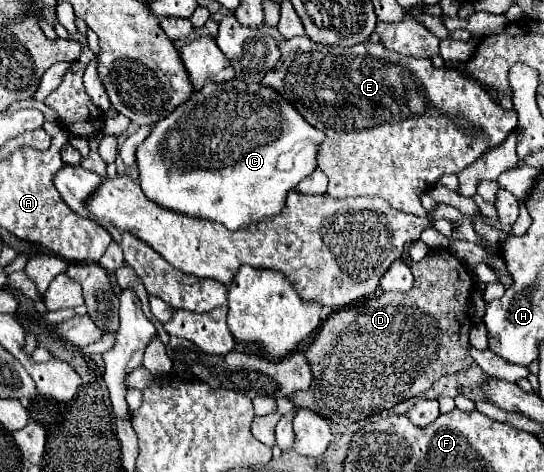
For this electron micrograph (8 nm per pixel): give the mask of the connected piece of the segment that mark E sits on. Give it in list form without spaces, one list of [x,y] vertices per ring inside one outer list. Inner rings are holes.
[[[302,35],[302,37],[292,37],[288,41],[284,41],[280,51],[282,51],[282,57],[280,57],[278,65],[266,73],[262,79],[262,85],[272,87],[280,95],[284,95],[284,99],[288,99],[312,127],[324,131],[326,139],[324,139],[324,143],[320,143],[320,151],[318,151],[316,161],[318,161],[318,169],[322,169],[326,173],[326,177],[330,179],[328,195],[336,197],[336,199],[360,197],[360,195],[382,197],[384,201],[388,201],[398,211],[412,213],[418,217],[426,217],[428,211],[422,207],[420,195],[426,193],[444,173],[446,175],[448,173],[460,173],[462,169],[472,165],[480,155],[484,155],[484,151],[490,151],[492,147],[498,147],[500,143],[504,143],[504,139],[508,139],[508,135],[518,125],[516,111],[514,109],[504,111],[500,107],[500,103],[490,95],[490,91],[486,87],[482,87],[482,83],[476,83],[476,79],[464,75],[458,69],[448,69],[448,67],[436,69],[430,59],[408,59],[408,55],[396,55],[394,51],[388,51],[386,47],[382,47],[380,43],[366,41],[366,43],[360,43],[354,47],[328,47],[322,43],[314,43],[306,35]]]

